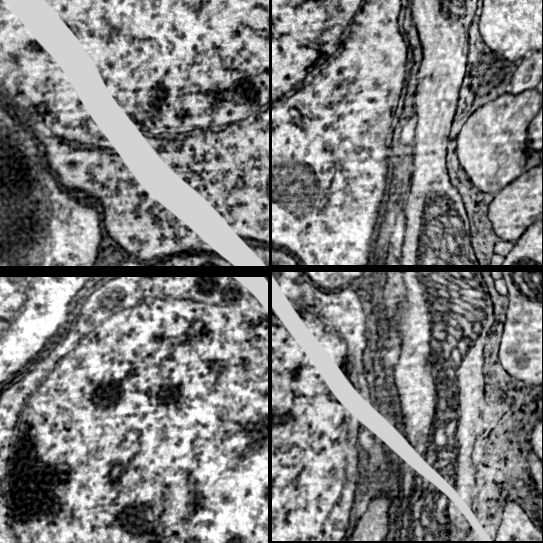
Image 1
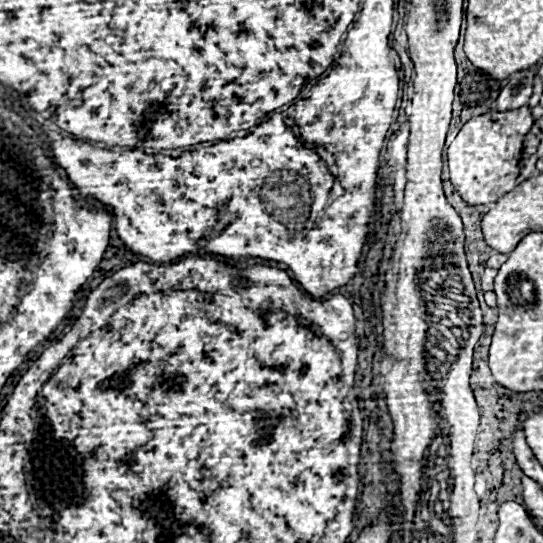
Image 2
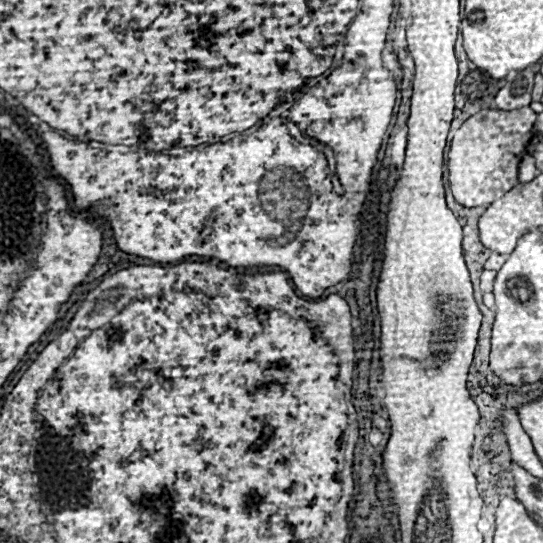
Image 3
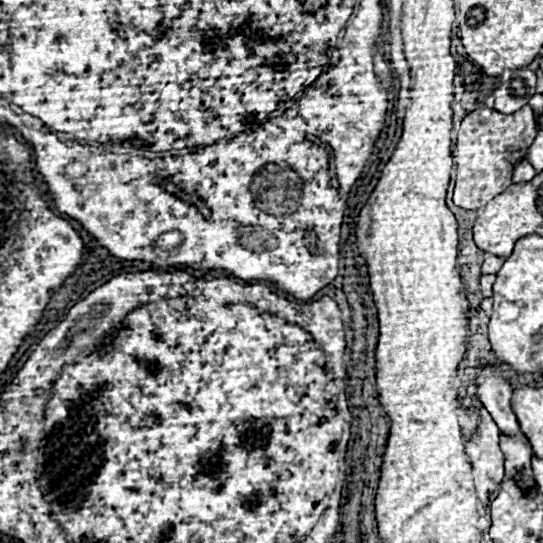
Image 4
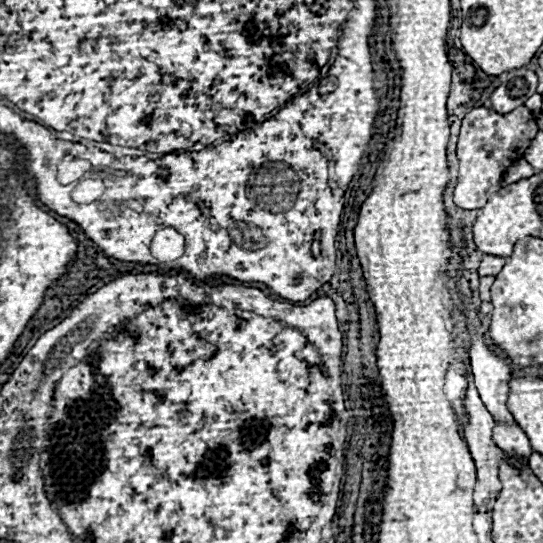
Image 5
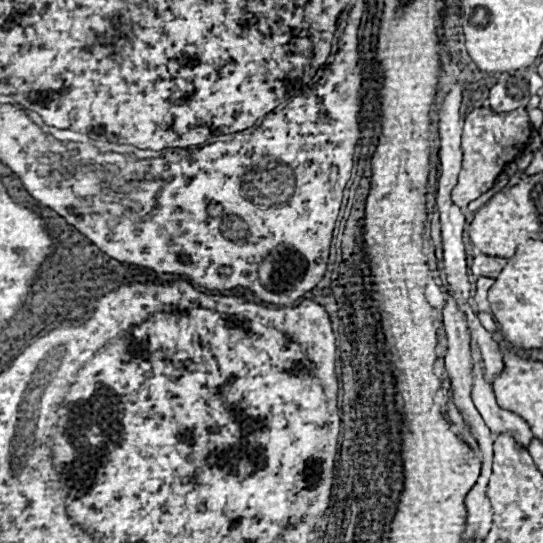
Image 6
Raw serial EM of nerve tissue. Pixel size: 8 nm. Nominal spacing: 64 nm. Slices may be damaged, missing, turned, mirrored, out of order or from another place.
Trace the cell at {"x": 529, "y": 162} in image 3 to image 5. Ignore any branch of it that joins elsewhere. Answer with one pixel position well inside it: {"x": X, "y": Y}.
{"x": 520, "y": 170}

